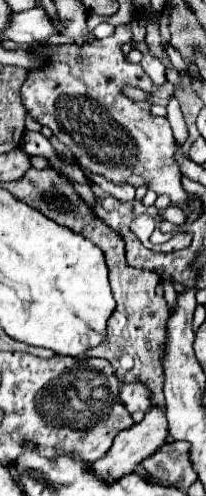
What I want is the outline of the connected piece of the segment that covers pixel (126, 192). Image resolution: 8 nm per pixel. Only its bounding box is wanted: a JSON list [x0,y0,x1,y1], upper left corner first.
[82,169,135,201]

